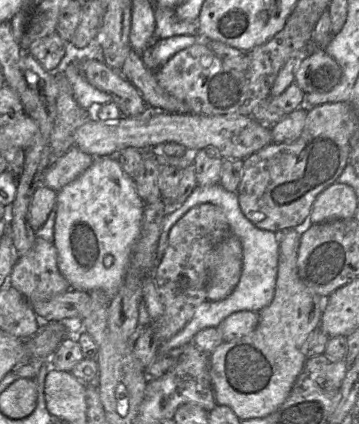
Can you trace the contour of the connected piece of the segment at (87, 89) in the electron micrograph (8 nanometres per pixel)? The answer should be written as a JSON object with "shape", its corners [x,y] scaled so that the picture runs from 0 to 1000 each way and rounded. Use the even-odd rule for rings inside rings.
{"shape":[[[189,101],[189,125],[178,132],[159,167],[178,172],[189,186],[203,226],[217,248],[234,257],[279,257],[292,243],[315,238],[312,229],[256,203],[214,165],[209,146],[214,134],[228,134],[228,123],[195,111]]]}

